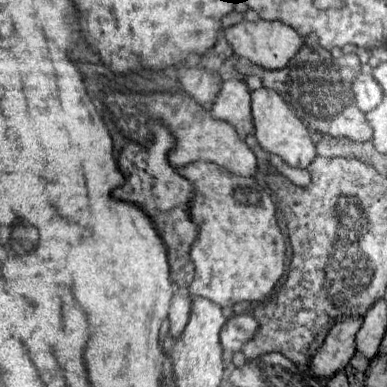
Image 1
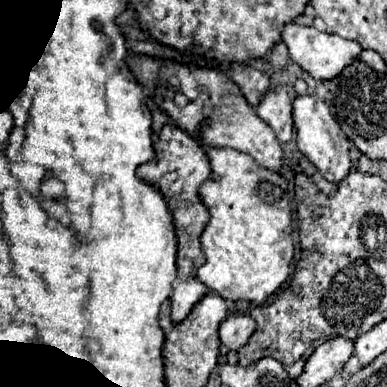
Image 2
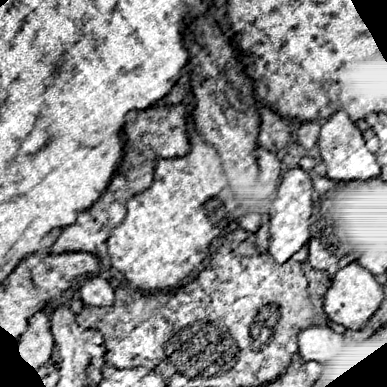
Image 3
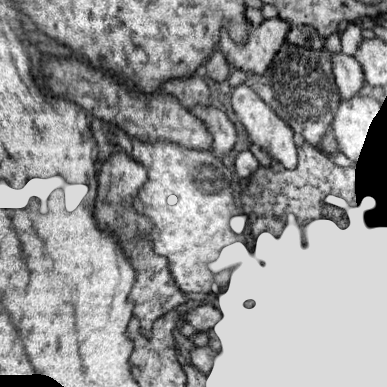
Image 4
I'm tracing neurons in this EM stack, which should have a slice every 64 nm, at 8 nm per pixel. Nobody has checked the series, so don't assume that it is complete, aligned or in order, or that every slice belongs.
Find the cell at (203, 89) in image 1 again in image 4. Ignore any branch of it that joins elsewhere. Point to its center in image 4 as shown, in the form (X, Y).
(192, 91)

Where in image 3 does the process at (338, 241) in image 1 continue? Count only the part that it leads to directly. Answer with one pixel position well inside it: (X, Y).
(234, 325)

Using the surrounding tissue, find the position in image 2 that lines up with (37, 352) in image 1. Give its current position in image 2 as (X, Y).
(35, 304)

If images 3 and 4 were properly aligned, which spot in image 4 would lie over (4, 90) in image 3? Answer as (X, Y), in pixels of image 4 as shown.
(0, 270)

